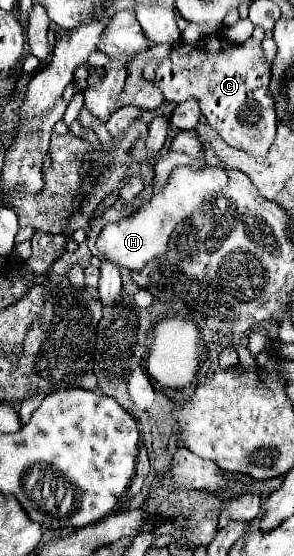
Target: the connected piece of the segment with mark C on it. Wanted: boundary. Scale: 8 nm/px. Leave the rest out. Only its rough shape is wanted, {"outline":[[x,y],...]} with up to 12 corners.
{"outline":[[255,38],[179,42],[143,76],[263,158],[277,114]]}

